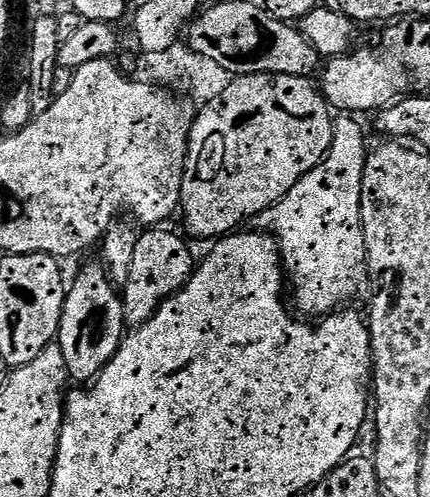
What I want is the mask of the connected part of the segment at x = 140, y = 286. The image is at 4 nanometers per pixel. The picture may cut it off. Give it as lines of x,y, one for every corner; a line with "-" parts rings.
150,227
139,232
132,259
124,273
126,290
120,293
125,324
137,327
147,321
162,302
174,296
185,285
195,265
196,261
190,258
189,247
176,234
169,233
166,227

